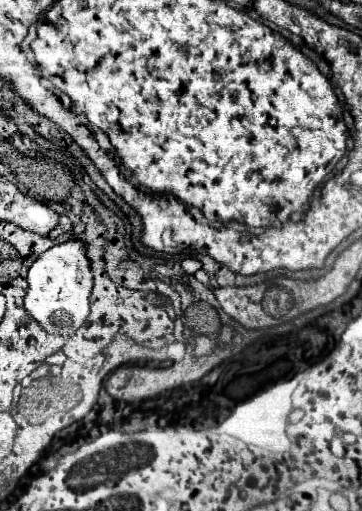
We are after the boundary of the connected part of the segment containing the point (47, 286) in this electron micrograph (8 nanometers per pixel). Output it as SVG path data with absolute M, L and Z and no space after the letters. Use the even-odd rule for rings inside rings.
M72 238L64 244L46 250L28 270L30 290L26 294L26 312L50 334L74 334L90 314L90 296L94 288L94 274L86 250L86 242Z

